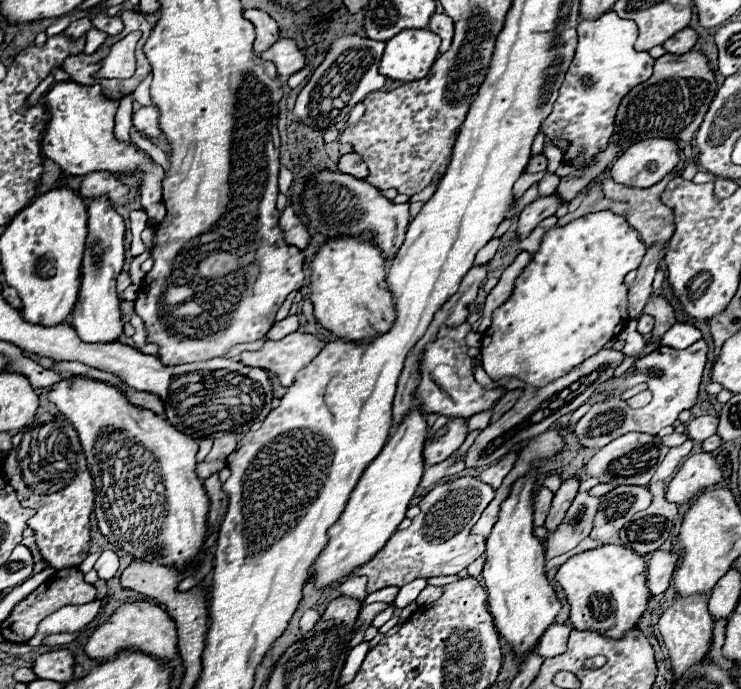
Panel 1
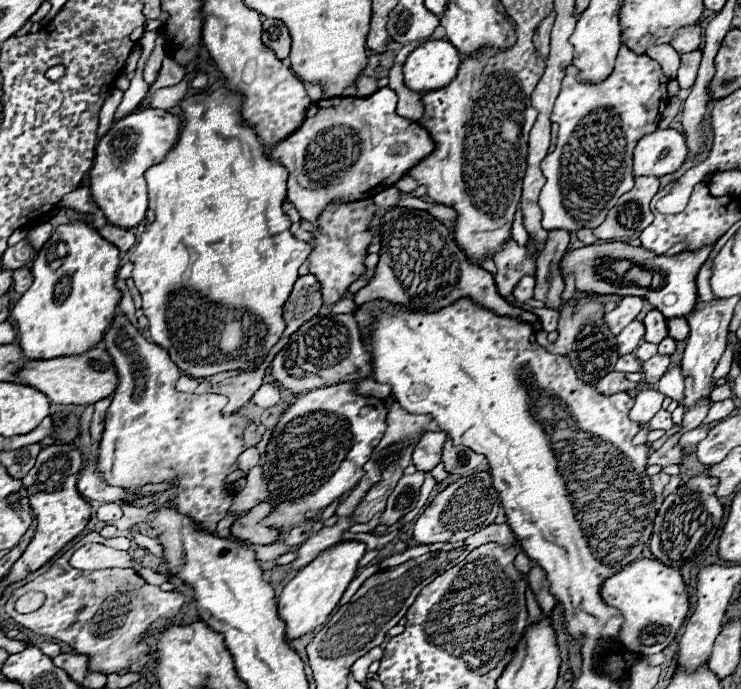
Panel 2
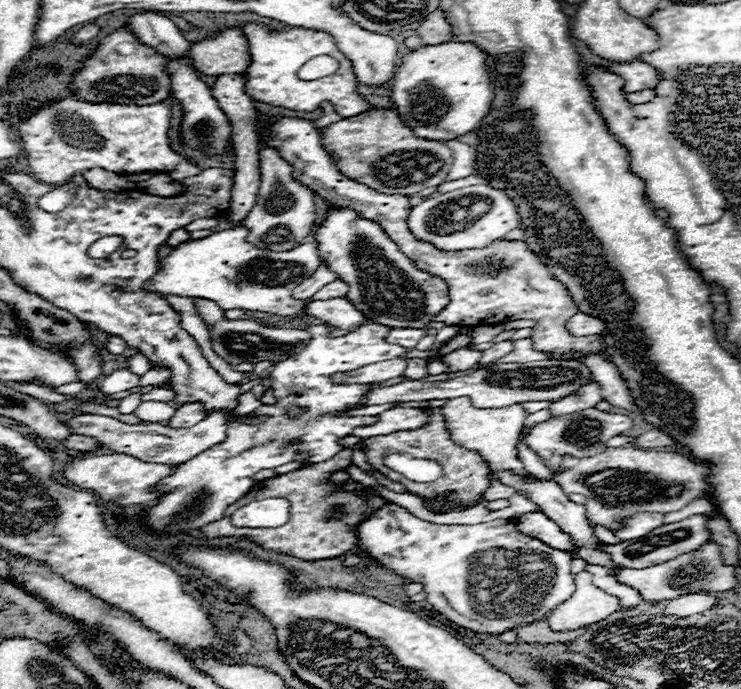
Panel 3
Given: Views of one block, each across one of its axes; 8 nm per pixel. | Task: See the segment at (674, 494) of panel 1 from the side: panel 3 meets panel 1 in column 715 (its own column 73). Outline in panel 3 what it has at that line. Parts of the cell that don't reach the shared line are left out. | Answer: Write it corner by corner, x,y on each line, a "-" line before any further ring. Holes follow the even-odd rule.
104,454
104,456
86,456
86,458
74,458
68,462
62,470
62,476
84,488
92,490
96,496
100,496
106,502
116,502
120,506
134,506
134,504
148,504
150,500
158,498
156,494
150,494
150,486
172,474
174,468
166,464
152,464
152,462
142,462
134,456
126,454

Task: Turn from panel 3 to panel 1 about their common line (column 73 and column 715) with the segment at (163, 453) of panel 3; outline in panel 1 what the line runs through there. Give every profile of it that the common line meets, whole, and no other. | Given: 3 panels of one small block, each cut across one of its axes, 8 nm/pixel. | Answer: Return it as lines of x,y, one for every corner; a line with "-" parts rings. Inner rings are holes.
698,416
698,418
692,418
686,424
686,432
688,432
690,440
704,442
706,438
716,434
716,426
718,426
718,418
716,416

